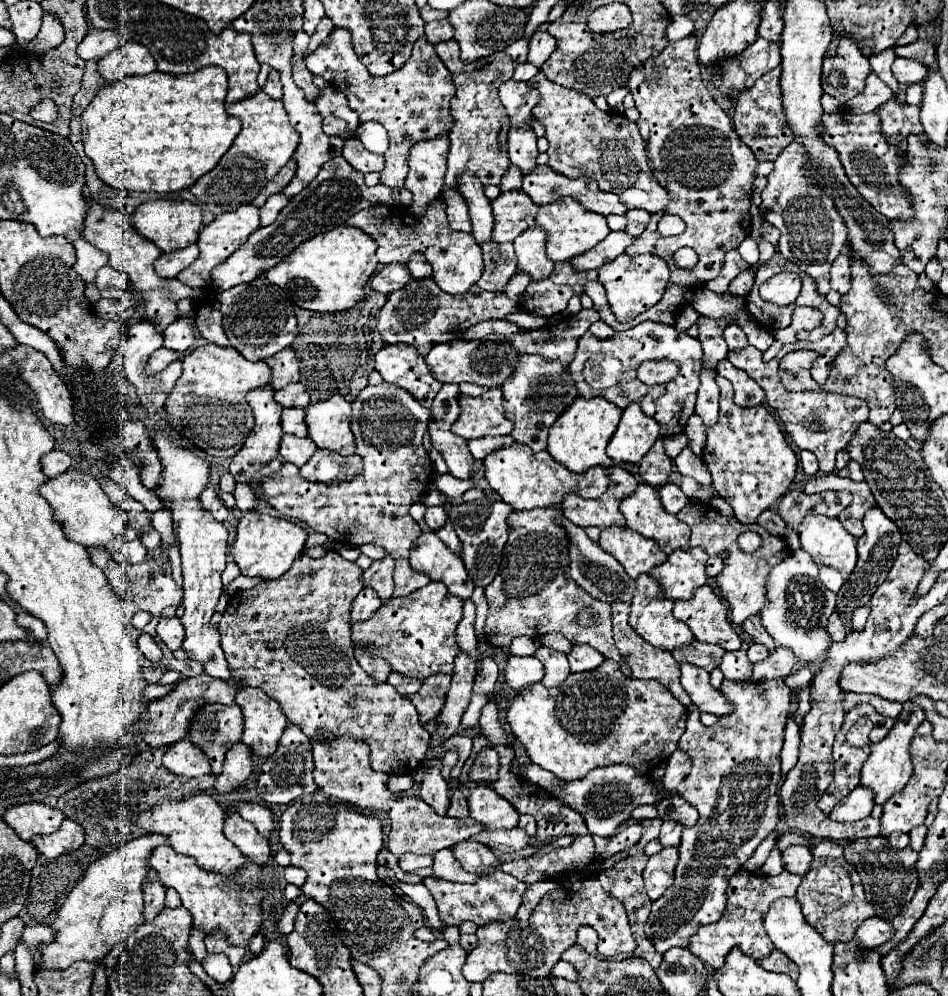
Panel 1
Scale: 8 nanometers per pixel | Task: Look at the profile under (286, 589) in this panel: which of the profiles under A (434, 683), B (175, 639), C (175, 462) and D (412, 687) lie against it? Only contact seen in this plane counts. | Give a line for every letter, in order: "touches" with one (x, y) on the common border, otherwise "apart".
A: touches (416, 710)
B: apart
C: touches (223, 652)
D: touches (396, 689)

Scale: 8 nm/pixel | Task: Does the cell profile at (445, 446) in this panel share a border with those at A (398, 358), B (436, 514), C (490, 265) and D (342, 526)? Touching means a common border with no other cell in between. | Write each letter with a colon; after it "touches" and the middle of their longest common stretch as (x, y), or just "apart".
A: touches (435, 396)
B: apart
C: apart
D: touches (428, 419)

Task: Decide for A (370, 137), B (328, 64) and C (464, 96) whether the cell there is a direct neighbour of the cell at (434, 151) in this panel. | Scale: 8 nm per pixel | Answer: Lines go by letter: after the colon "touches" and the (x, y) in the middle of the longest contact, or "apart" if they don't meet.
A: apart
B: touches (409, 152)
C: touches (446, 160)

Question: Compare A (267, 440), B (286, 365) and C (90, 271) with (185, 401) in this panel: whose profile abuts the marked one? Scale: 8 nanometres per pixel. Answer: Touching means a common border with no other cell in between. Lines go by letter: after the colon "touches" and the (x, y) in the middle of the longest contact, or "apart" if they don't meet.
A: touches (252, 414)
B: touches (270, 370)
C: apart

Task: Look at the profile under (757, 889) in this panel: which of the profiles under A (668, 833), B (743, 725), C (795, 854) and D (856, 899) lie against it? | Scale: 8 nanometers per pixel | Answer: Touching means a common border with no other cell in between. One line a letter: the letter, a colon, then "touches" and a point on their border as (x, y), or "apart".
A: apart
B: touches (722, 909)
C: touches (793, 873)
D: touches (797, 886)

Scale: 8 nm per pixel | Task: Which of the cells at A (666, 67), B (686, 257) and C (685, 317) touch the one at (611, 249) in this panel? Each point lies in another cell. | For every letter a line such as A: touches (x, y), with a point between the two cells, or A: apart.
A: touches (629, 244)
B: apart
C: apart

